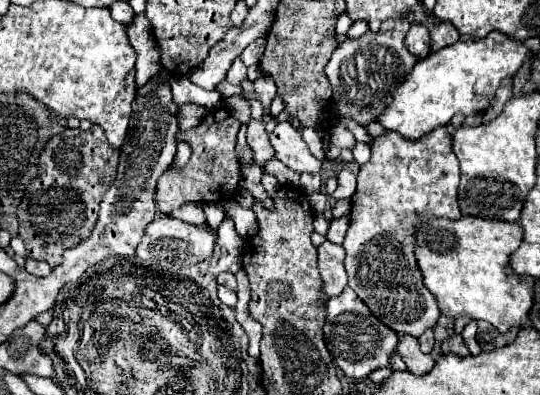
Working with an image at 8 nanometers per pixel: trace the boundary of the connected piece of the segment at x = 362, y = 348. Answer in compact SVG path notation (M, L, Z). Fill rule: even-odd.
M349 286L339 296L327 300L323 338L327 342L327 350L347 378L365 378L369 372L389 366L389 354L395 352L395 346L399 342L399 336L381 324L369 312L369 308L359 302L359 298L355 298L355 292Z

